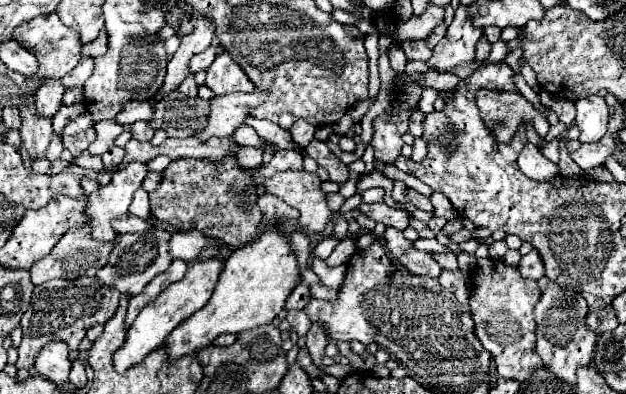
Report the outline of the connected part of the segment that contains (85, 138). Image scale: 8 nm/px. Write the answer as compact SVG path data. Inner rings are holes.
M89 129L87 133L81 133L81 135L75 135L75 137L63 137L63 145L65 149L69 149L73 153L73 157L79 157L97 137L97 131L95 129Z

